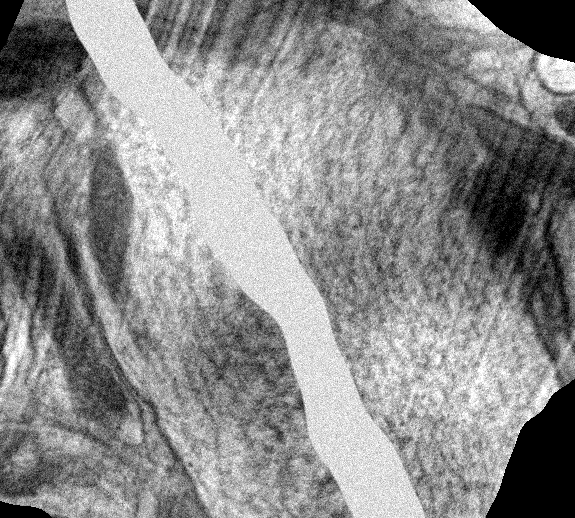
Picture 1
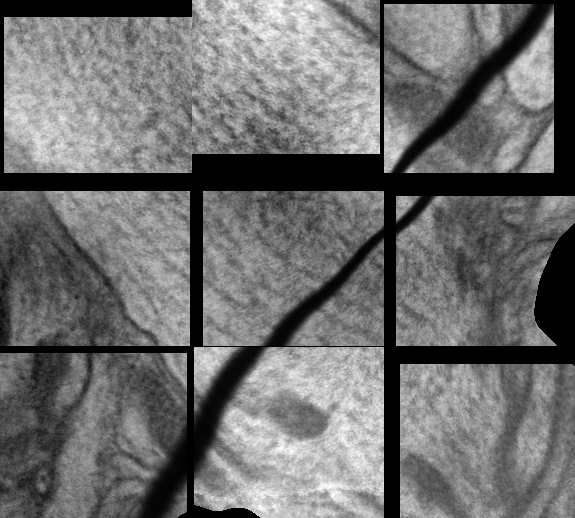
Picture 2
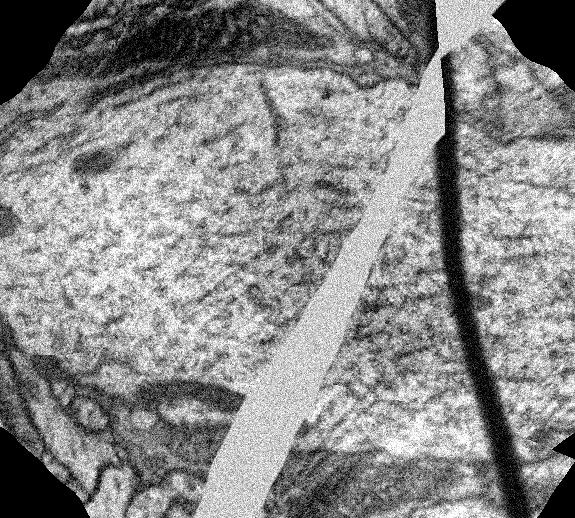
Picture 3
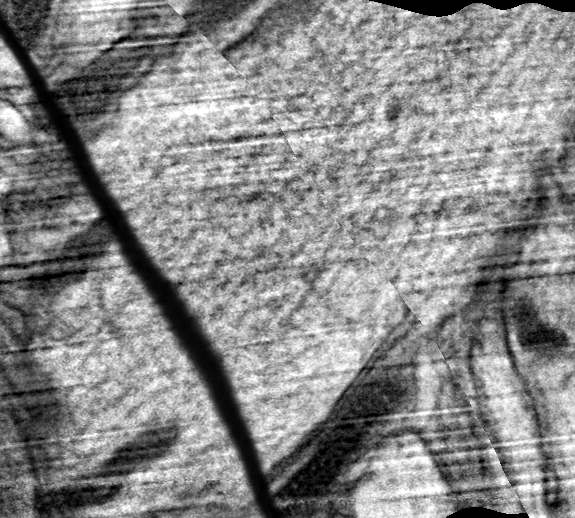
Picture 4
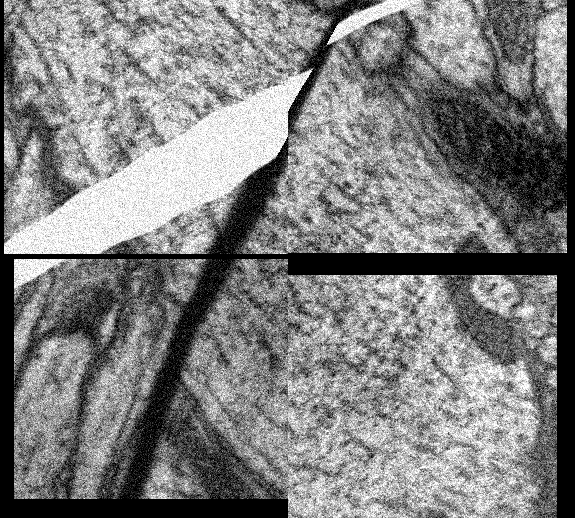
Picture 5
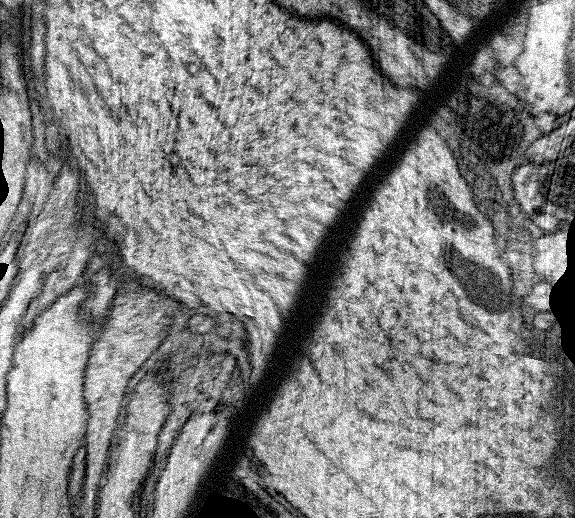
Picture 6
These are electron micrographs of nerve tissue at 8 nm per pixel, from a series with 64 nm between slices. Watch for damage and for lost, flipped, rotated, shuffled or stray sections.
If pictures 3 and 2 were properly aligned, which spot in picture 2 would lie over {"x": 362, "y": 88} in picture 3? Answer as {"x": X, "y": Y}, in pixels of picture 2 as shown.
{"x": 156, "y": 339}

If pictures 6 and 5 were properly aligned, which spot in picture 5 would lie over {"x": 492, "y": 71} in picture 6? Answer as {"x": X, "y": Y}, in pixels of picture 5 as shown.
{"x": 512, "y": 95}

